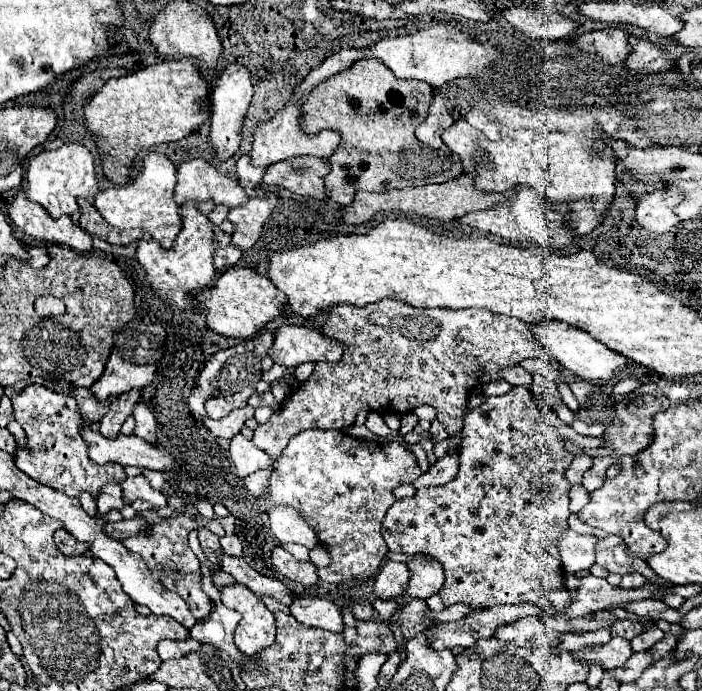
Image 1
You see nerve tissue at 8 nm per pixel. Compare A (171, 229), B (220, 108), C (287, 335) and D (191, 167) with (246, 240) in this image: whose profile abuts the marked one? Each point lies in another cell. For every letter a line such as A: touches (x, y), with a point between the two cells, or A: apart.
A: apart
B: apart
C: apart
D: touches (242, 204)

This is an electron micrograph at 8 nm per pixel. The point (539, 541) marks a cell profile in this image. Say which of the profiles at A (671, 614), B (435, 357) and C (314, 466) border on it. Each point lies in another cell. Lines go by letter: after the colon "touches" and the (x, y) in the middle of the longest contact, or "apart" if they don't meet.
A: apart
B: touches (462, 420)
C: touches (381, 527)

